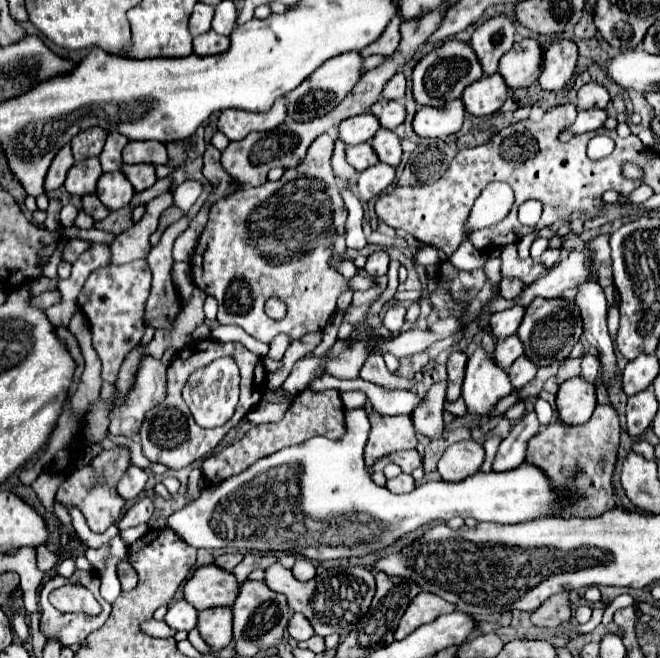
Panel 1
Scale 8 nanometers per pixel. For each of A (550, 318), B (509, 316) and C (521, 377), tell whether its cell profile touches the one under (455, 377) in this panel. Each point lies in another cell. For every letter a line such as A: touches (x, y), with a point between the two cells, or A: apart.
A: apart
B: apart
C: apart

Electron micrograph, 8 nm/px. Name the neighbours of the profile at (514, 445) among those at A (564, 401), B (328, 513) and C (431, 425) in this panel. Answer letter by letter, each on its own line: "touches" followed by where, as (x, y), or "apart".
A: apart
B: touches (509, 469)
C: apart

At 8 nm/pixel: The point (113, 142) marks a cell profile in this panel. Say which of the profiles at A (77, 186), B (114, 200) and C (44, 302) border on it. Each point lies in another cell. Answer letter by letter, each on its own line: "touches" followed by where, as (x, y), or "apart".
A: touches (100, 164)
B: touches (111, 171)
C: apart

